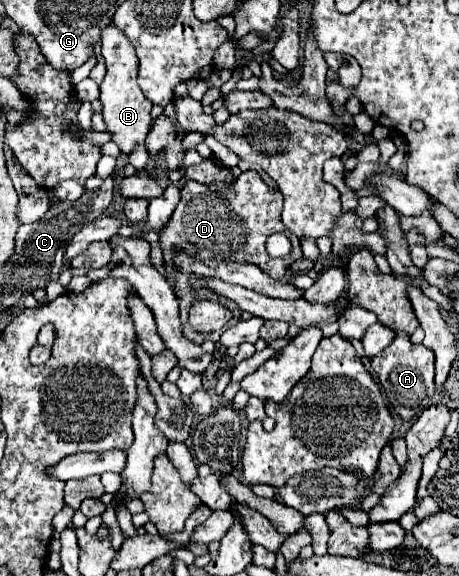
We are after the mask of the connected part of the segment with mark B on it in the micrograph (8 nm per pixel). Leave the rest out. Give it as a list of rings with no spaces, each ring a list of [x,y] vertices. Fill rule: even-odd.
[[[110,24],[106,26],[106,30],[102,30],[100,44],[102,44],[104,64],[106,64],[106,76],[100,84],[100,102],[104,104],[102,114],[106,120],[108,132],[112,134],[112,140],[120,146],[124,154],[130,154],[138,142],[146,140],[146,134],[152,124],[152,118],[150,118],[152,102],[142,94],[136,82],[138,58],[136,58],[132,42],[114,24]]]

